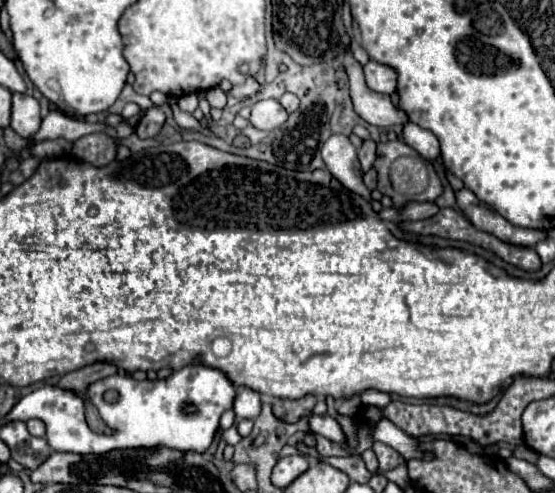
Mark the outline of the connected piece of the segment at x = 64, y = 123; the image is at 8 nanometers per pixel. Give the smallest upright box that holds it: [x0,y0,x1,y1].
[34,109,114,141]

